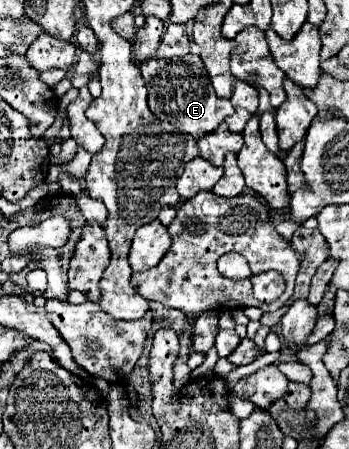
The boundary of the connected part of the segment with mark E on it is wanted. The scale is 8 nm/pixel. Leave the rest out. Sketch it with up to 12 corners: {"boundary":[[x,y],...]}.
{"boundary":[[197,55],[139,65],[149,109],[195,139],[233,113]]}

